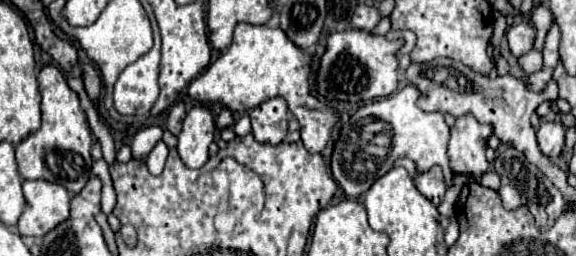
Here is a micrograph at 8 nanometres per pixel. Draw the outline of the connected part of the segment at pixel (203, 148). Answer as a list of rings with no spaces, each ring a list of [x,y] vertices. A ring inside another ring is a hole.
[[[196,105],[194,109],[188,111],[184,125],[182,125],[182,133],[178,135],[178,155],[182,159],[182,163],[190,169],[200,169],[206,161],[208,161],[208,147],[214,141],[214,119],[208,107],[204,105]]]

